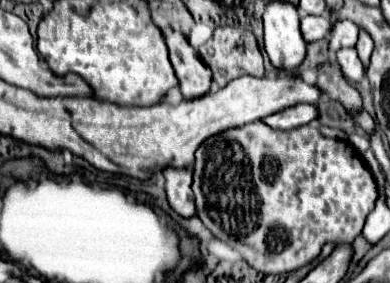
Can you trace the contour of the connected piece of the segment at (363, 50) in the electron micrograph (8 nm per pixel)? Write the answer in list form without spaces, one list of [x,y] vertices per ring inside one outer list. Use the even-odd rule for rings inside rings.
[[[359,29],[359,39],[357,39],[357,53],[363,61],[363,65],[367,67],[369,65],[369,57],[371,57],[371,51],[373,51],[373,39],[369,37],[369,33],[365,33],[363,29]]]

